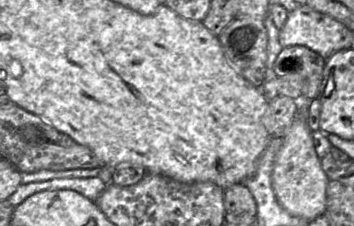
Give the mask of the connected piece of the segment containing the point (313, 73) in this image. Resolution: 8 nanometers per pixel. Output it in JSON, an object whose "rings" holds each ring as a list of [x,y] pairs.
{"rings":[[[296,45],[282,48],[273,70],[277,77],[301,84],[303,96],[316,99],[320,96],[326,59],[311,49]]]}

